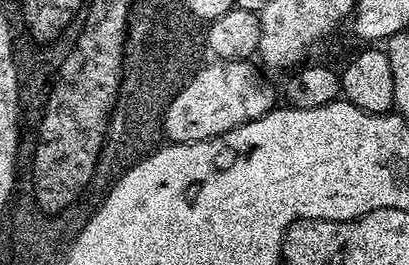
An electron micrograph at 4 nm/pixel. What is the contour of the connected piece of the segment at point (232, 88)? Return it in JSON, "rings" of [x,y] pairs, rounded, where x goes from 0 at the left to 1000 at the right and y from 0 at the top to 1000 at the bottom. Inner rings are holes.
{"rings":[[[526,223],[523,242],[511,242],[511,234],[496,238],[487,253],[484,272],[477,287],[465,291],[465,302],[450,328],[440,340],[440,355],[430,355],[430,370],[421,370],[421,385],[411,400],[406,419],[406,438],[396,449],[396,475],[401,487],[401,513],[408,532],[423,536],[428,543],[467,543],[469,536],[489,536],[491,528],[531,528],[545,513],[557,491],[577,491],[587,475],[597,475],[606,460],[616,460],[626,445],[636,445],[645,430],[655,430],[672,404],[675,381],[670,381],[670,332],[619,257],[619,238],[611,226],[538,226]]]}

